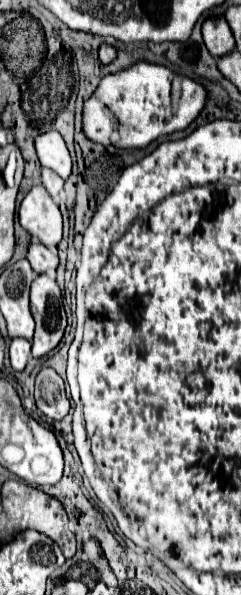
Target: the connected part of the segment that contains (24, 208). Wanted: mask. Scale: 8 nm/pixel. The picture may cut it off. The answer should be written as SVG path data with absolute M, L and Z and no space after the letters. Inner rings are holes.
M36 186L24 196L20 204L18 220L20 220L20 226L28 234L38 238L44 246L56 248L60 244L62 214L60 214L60 208L52 202L50 194L44 190L44 186Z

